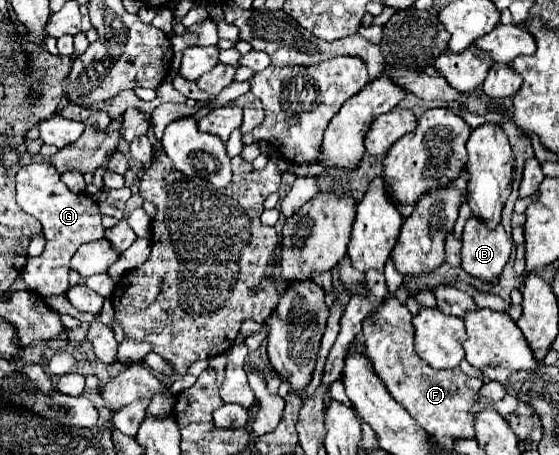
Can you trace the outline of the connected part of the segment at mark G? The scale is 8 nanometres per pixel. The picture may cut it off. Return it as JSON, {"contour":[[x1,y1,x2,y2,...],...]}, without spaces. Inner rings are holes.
{"contour":[[37,161,21,167,17,173,17,203,25,213,41,221,47,241,43,253,25,265,23,279,27,287,41,297,65,293,69,289,69,261,73,253,79,249,79,245,101,239,105,231,95,199,85,193,71,193,51,163]]}

